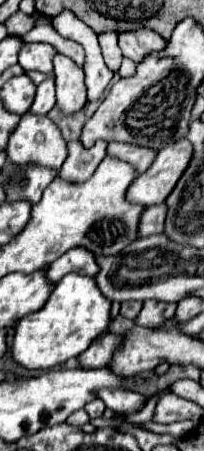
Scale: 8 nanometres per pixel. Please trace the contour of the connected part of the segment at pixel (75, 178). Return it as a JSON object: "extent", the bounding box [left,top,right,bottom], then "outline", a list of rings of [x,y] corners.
{"extent":[60,140,106,184],"outline":[[[98,140],[92,148],[84,148],[80,142],[68,142],[68,156],[60,168],[60,178],[72,184],[88,180],[96,166],[106,156],[106,142]]]}

